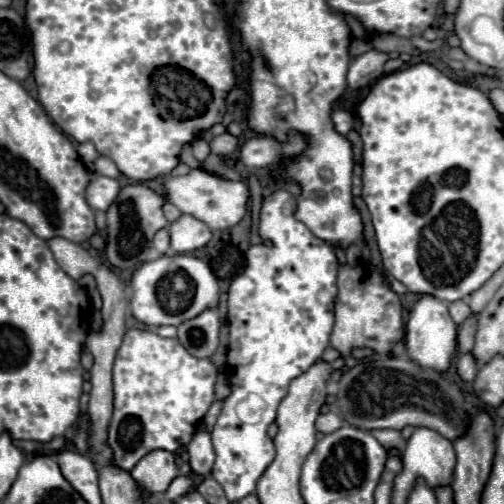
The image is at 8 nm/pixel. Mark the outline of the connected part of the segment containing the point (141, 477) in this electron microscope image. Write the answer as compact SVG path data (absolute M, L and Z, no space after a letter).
M151 450L145 458L141 458L141 462L137 462L131 474L149 494L165 492L173 478L179 476L175 454L169 450Z

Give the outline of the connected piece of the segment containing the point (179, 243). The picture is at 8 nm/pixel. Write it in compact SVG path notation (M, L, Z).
M181 214L175 222L167 226L171 236L171 248L177 254L187 254L203 248L211 240L211 230L191 214Z

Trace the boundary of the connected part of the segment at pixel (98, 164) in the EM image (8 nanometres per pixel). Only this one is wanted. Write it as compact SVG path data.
M99 156L95 162L93 162L93 168L97 174L103 174L103 176L111 176L111 178L117 178L119 176L119 170L117 166L113 164L111 158L105 158L105 156Z

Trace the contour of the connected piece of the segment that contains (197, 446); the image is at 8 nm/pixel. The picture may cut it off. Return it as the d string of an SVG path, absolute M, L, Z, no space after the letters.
M197 432L193 436L193 440L189 442L187 448L191 460L191 470L197 476L209 476L213 462L215 462L215 452L213 452L213 444L211 444L211 436L207 432Z

